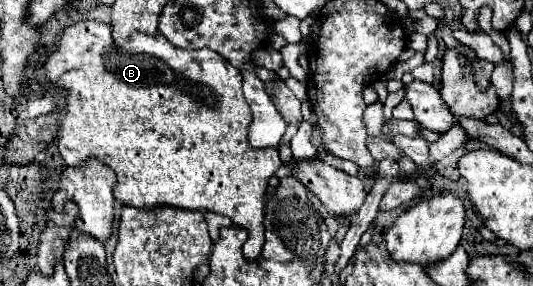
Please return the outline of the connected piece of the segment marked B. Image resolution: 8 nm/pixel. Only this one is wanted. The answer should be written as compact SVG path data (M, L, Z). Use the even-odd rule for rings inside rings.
M87 20L87 22L77 22L71 28L67 28L61 36L61 42L57 44L55 52L47 58L45 62L45 70L47 70L47 78L51 82L55 82L57 86L69 90L67 96L67 114L65 120L61 122L59 128L59 152L63 156L63 160L67 162L67 166L83 166L89 158L95 158L103 164L107 164L109 168L113 168L113 172L117 174L117 192L115 192L115 200L123 206L133 206L137 210L155 210L157 206L171 206L171 208L181 208L181 210L203 210L203 212L215 212L221 216L227 216L233 220L235 226L241 226L247 230L249 238L243 244L243 256L247 258L247 262L253 262L261 250L263 250L263 242L265 242L265 228L263 228L263 218L265 218L265 194L267 194L267 186L269 186L269 178L281 168L281 160L279 160L279 148L251 148L249 146L249 126L253 122L249 104L243 98L241 92L241 72L237 68L233 68L225 58L221 58L217 52L205 48L205 50L179 50L173 48L161 34L157 38L151 38L151 52L149 50L139 50L141 46L137 46L135 42L129 46L117 46L113 44L111 38L111 28L107 24L95 22L95 20Z

